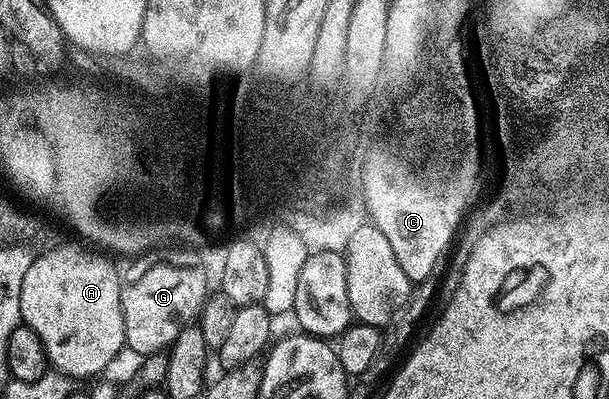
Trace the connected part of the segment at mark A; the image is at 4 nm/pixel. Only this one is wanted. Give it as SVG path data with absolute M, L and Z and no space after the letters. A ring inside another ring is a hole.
M75 242L60 243L33 258L26 277L22 277L20 317L23 326L38 333L49 364L79 379L106 370L126 344L120 304L121 272L116 272L107 254Z

